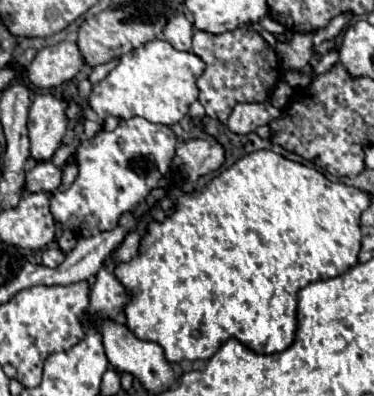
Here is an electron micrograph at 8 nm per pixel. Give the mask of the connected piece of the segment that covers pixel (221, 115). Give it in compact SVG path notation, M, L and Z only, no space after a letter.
M249 25L221 35L195 31L191 51L207 63L207 69L197 79L199 101L205 107L207 115L211 119L219 119L221 123L227 121L233 105L239 101L249 99L263 103L269 97L269 91L277 85L281 75L273 47L257 31L249 29Z

